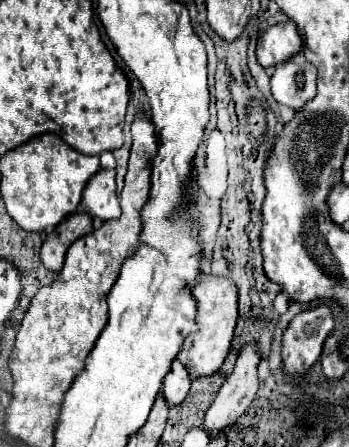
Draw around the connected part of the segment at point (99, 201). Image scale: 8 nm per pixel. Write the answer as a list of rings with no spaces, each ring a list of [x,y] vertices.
[[[100,169],[100,173],[96,173],[96,177],[92,177],[92,181],[88,181],[88,185],[82,193],[82,209],[88,215],[100,217],[102,221],[120,217],[114,177],[116,177],[116,171]]]

